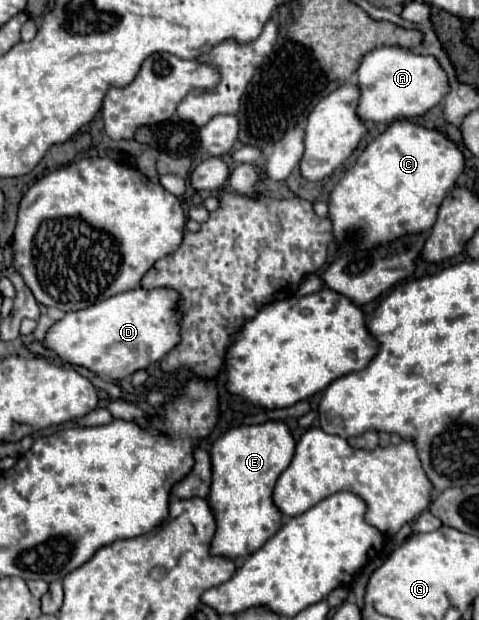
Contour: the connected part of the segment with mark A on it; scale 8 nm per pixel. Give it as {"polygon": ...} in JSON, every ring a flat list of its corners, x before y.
{"polygon":[[384,46,364,56,358,68,358,86,362,92,358,116,364,122,392,122,422,116,440,104,440,100,448,94,448,74,434,56,416,54,402,46]]}

